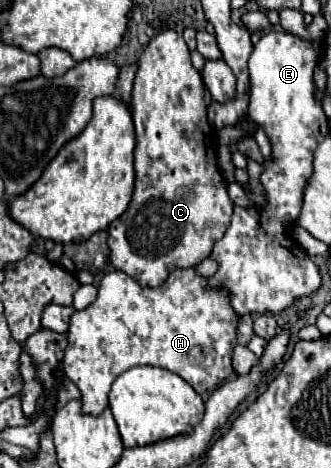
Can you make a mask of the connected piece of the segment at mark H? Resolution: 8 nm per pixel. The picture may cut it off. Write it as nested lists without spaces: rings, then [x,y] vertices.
[[[177,268],[169,274],[169,278],[157,286],[147,288],[133,280],[129,274],[121,270],[107,272],[99,284],[97,300],[91,302],[85,310],[77,310],[71,314],[69,330],[67,330],[67,348],[63,358],[65,376],[79,388],[81,392],[81,412],[85,414],[101,414],[107,408],[107,394],[113,380],[133,368],[133,366],[159,366],[171,370],[173,374],[181,376],[185,382],[197,390],[197,394],[205,394],[217,388],[225,378],[233,374],[231,368],[231,352],[237,344],[235,328],[239,316],[235,314],[229,302],[229,290],[217,288],[209,290],[207,278],[199,276],[195,268]]]

